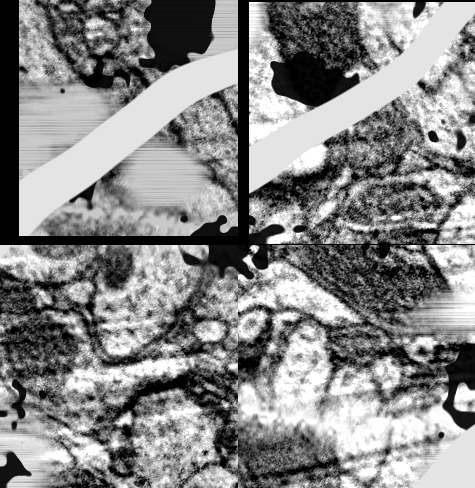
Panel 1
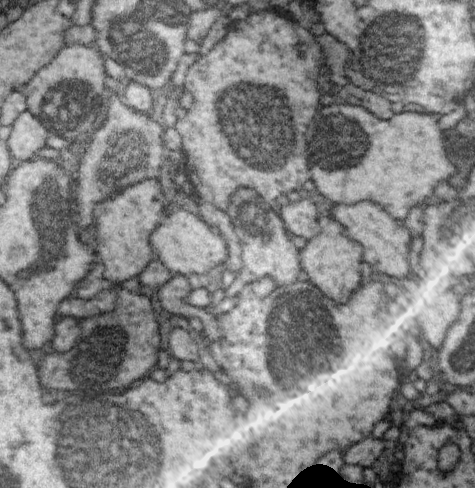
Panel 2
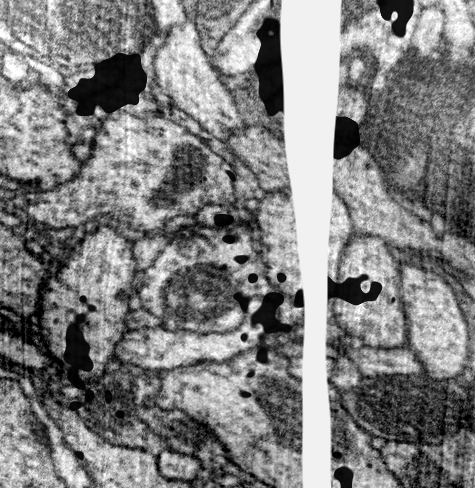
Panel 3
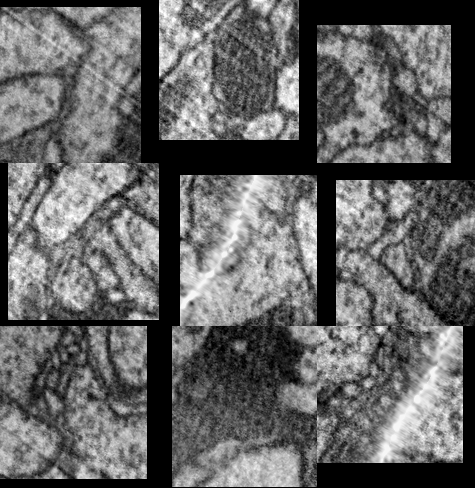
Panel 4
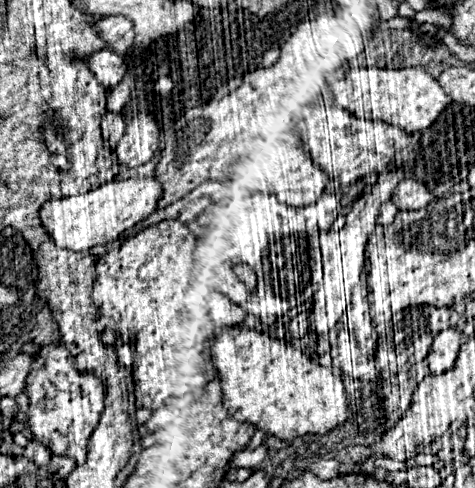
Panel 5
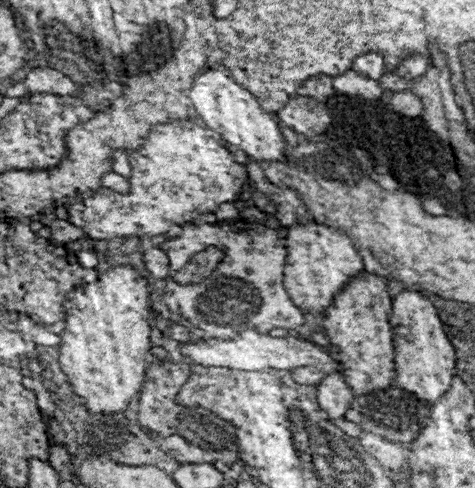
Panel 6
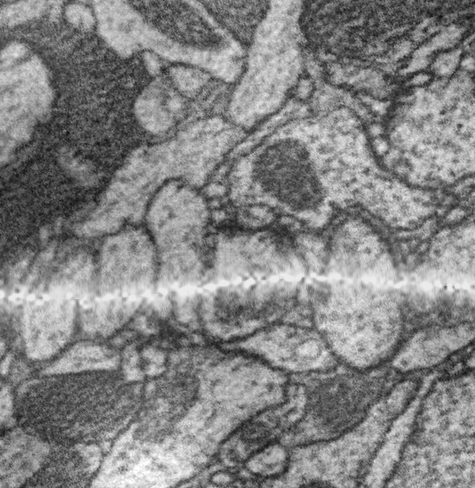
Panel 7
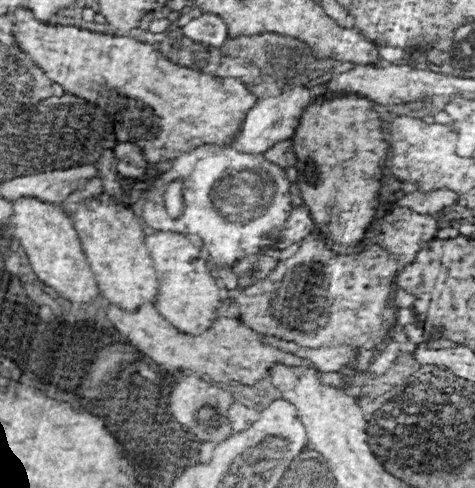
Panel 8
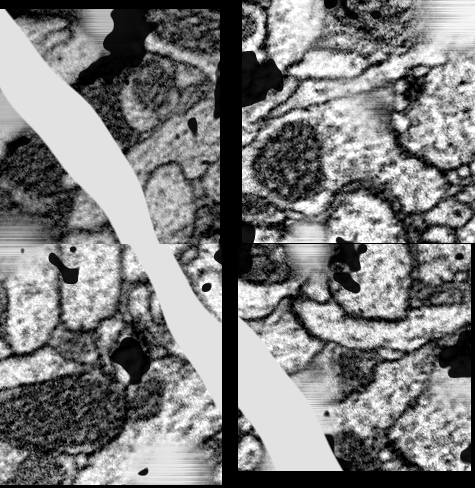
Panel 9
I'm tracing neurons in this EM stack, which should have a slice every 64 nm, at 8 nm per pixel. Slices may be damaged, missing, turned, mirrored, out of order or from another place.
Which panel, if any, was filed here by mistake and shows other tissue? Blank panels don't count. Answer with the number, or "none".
2

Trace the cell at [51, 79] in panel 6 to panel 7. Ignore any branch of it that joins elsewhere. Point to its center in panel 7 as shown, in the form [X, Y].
[445, 63]

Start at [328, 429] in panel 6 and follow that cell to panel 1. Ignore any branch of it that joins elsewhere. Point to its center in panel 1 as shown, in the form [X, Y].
[24, 71]

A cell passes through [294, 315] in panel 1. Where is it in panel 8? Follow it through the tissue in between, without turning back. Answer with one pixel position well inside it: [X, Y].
[0, 208]

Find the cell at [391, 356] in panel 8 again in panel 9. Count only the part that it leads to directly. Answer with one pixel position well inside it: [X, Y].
[322, 63]

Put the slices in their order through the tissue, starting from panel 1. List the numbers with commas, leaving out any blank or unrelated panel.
1, 9, 8, 7, 3, 4, 5, 6

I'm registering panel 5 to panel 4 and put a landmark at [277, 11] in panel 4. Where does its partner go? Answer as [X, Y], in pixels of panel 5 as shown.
[395, 177]

